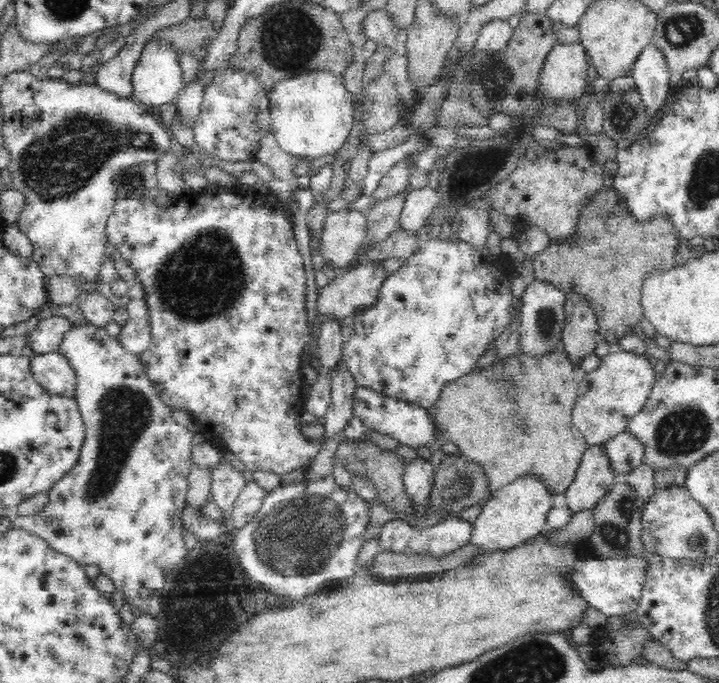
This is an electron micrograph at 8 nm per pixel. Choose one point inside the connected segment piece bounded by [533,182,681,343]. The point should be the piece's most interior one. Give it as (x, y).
(606, 259)

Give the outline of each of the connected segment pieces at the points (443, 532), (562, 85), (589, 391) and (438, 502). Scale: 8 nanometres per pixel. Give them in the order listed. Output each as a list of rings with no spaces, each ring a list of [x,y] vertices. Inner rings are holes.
[[[448,517],[427,529],[418,530],[412,529],[406,521],[401,519],[389,520],[381,526],[381,536],[379,546],[381,550],[392,550],[392,552],[424,552],[429,550],[436,556],[454,552],[461,546],[467,545],[472,540],[472,535],[475,531],[475,522],[468,522],[465,519],[457,517]]]
[[[580,40],[570,44],[556,43],[541,74],[543,94],[554,99],[578,99],[588,94],[590,60]]]
[[[614,350],[608,356],[603,356],[599,367],[584,373],[582,381],[578,384],[577,398],[573,406],[573,419],[575,427],[586,438],[588,446],[604,444],[624,431],[624,426],[628,424],[634,414],[639,412],[641,406],[644,406],[644,402],[650,394],[652,382],[654,382],[654,374],[652,364],[644,355],[622,350]]]
[[[445,456],[435,469],[435,488],[433,492],[433,504],[435,512],[453,511],[459,512],[468,504],[484,505],[492,498],[496,488],[491,487],[491,482],[487,470],[476,461],[468,460],[464,456]]]

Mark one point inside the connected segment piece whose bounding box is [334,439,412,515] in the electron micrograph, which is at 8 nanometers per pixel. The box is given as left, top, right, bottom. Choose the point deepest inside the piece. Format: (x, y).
(385, 469)

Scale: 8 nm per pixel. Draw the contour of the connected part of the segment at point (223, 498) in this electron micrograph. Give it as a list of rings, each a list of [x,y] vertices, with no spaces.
[[[224,459],[213,468],[213,483],[211,493],[213,502],[222,510],[225,517],[233,511],[233,504],[247,483],[242,471],[237,470]]]

